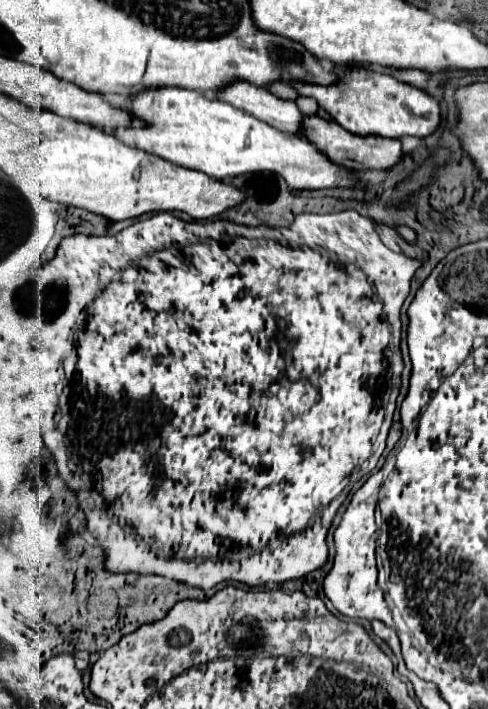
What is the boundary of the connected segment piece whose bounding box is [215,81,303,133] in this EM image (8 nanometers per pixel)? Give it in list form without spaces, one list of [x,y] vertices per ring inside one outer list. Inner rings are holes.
[[[229,83],[223,91],[215,91],[215,97],[259,121],[267,121],[279,131],[295,133],[301,127],[303,113],[297,109],[295,101],[279,99],[263,87],[253,87],[253,83]]]

